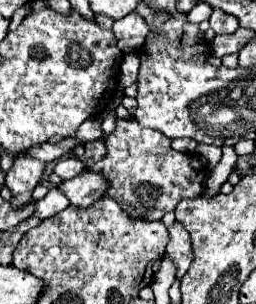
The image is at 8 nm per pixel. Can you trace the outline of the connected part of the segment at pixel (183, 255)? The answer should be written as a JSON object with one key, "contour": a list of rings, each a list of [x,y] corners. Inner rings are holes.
{"contour":[[[174,223],[174,227],[170,229],[170,247],[166,249],[166,255],[174,261],[176,279],[180,281],[184,277],[184,273],[188,271],[188,267],[190,267],[192,245],[190,234],[178,223]]]}

